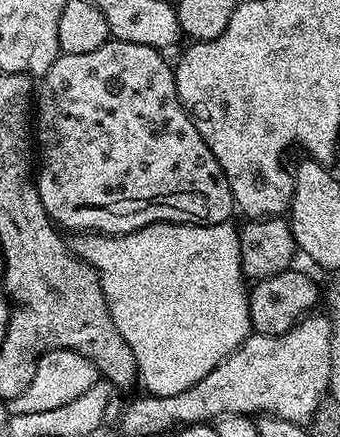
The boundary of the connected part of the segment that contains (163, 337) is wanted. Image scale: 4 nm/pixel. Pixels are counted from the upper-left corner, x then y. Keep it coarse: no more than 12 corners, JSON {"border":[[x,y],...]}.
{"border":[[231,221],[80,232],[139,385],[253,333]]}

